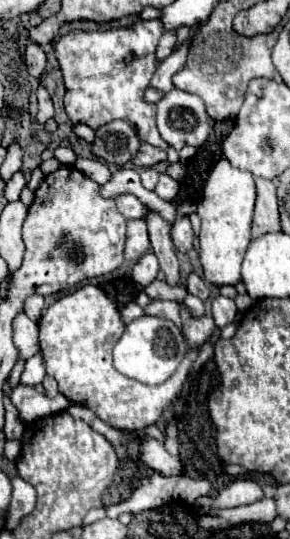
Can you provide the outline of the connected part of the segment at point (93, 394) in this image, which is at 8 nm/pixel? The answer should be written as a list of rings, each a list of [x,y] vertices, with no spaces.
[[[85,285],[75,293],[57,299],[39,321],[39,347],[47,367],[47,375],[59,383],[59,391],[71,401],[89,407],[101,421],[121,431],[137,431],[153,425],[171,399],[181,391],[187,381],[187,371],[197,359],[199,349],[191,349],[177,371],[159,385],[145,385],[129,379],[113,367],[111,349],[123,335],[125,323],[121,321],[117,305],[95,287]]]

